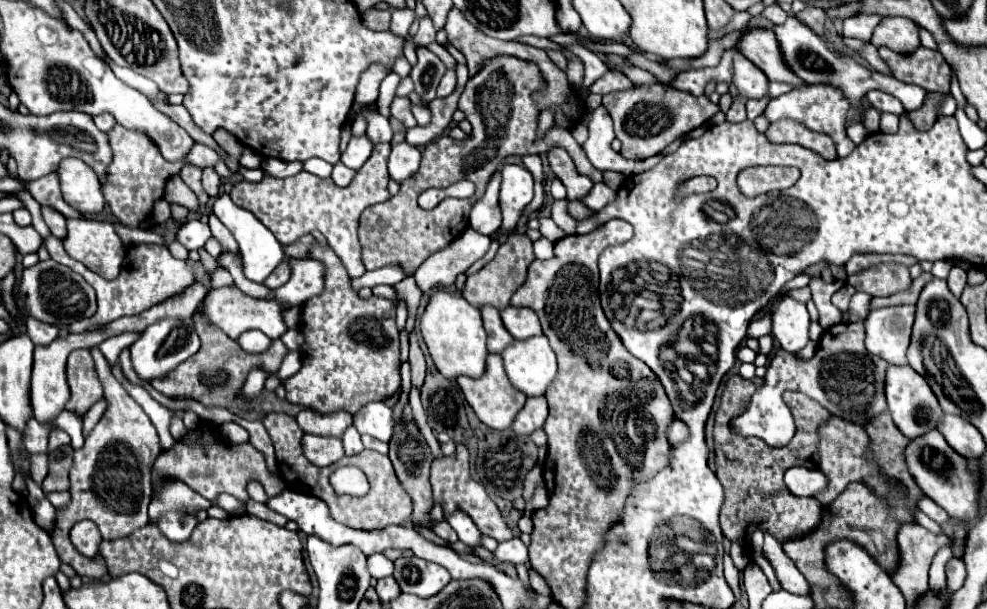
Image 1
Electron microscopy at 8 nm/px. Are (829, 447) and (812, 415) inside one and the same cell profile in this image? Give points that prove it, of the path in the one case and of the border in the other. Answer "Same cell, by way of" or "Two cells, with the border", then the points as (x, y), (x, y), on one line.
Two cells, with the border (818, 468), (818, 463), (820, 462), (820, 453), (818, 451), (818, 427), (822, 423), (824, 423), (826, 419), (829, 419), (829, 414)

